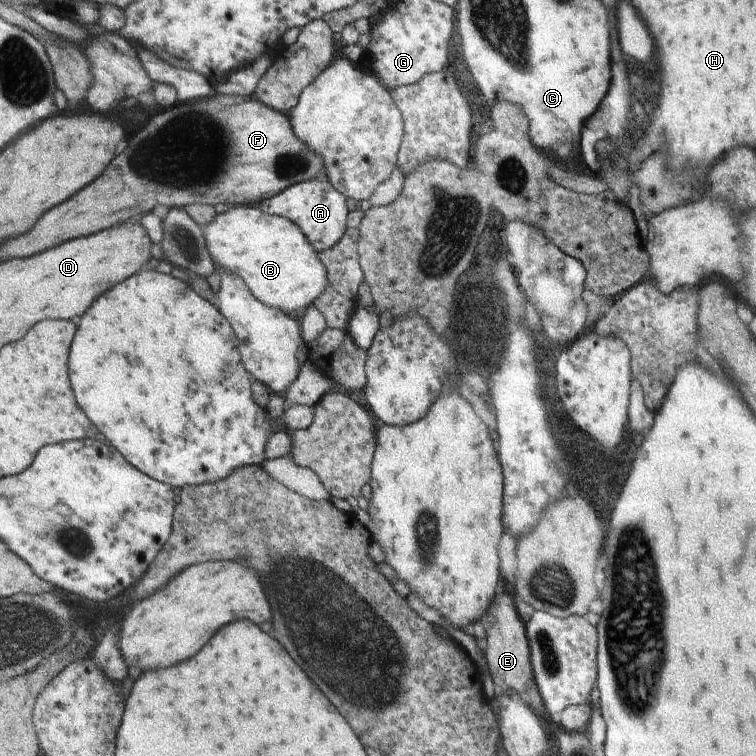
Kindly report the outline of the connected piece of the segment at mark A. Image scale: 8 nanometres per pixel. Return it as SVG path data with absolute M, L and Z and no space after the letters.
M325 178L303 181L274 197L268 197L258 204L266 213L279 215L292 220L308 236L313 248L318 253L333 248L348 231L349 208L347 197L339 192Z

